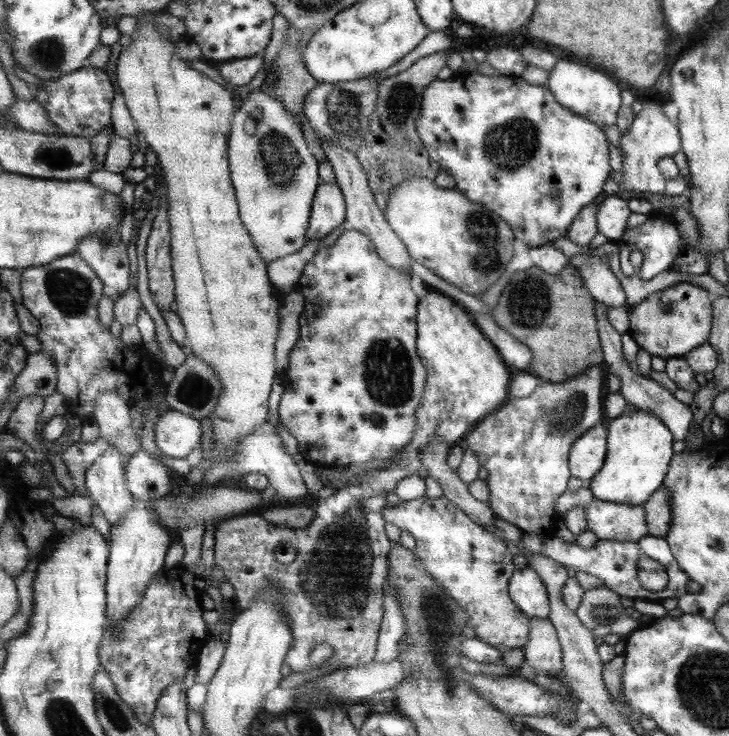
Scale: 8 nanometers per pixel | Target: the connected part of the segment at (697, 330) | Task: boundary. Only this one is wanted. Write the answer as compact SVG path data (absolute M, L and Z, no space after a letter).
M678 282L652 292L638 304L627 306L628 335L643 352L663 360L683 358L693 348L706 343L712 326L712 301L705 289L689 282Z

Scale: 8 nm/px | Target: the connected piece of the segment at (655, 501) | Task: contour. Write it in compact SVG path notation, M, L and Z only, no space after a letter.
M662 486L642 504L651 536L665 538L670 519L669 503L668 490Z

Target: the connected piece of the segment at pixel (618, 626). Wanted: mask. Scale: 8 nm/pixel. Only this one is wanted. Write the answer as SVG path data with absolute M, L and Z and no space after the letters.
M601 585L586 590L575 616L594 636L617 634L619 639L625 640L641 625L636 615L624 614L625 609L618 593Z

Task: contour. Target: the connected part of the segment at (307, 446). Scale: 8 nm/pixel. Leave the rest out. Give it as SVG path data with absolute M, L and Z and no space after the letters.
M346 229L337 237L329 249L316 250L304 266L301 276L292 287L304 298L299 315L297 342L293 344L288 357L287 370L283 379L285 392L278 408L281 423L298 442L298 453L305 461L321 468L348 467L353 464L390 458L406 447L414 436L417 426L417 409L426 385L426 368L418 358L417 352L417 306L418 300L409 285L411 271L391 268L387 261L378 256L369 237L358 230Z

